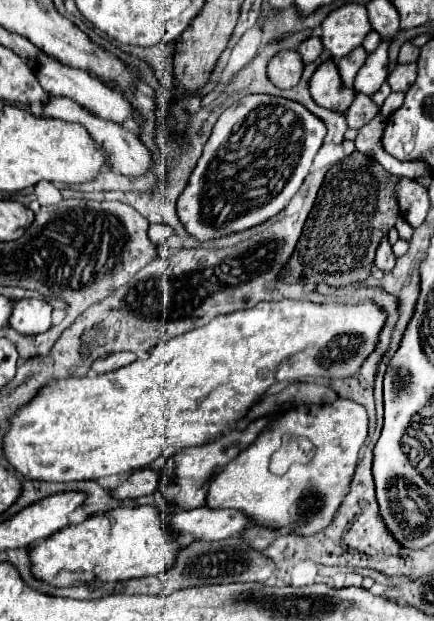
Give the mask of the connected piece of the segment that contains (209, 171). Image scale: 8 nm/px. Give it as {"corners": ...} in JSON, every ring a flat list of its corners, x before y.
{"corners":[[250,95,226,109,214,125,212,135,204,145,204,153,200,155,186,189,178,197,178,217,186,233,200,243,208,243,230,233,252,229,276,217,296,195,304,177,310,173,312,159,318,153,324,137,326,125,322,125,322,121,318,121,318,117,314,117,306,107,290,99,272,95]]}

